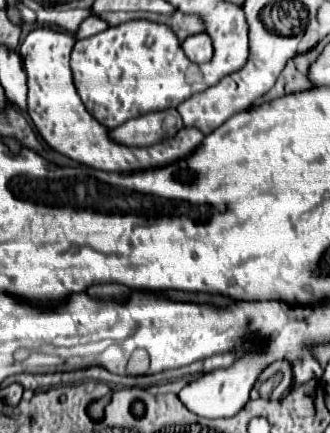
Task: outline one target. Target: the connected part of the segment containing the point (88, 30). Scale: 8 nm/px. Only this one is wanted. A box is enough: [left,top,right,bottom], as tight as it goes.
[75,17,109,39]

